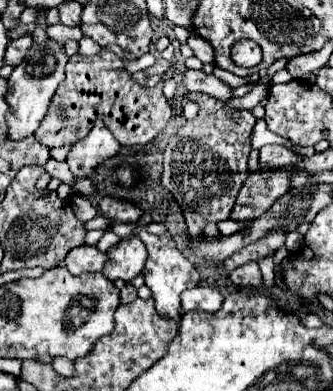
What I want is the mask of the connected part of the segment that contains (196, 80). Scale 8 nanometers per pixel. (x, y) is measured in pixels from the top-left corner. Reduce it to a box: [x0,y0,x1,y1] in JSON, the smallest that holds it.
[182,69,232,101]

